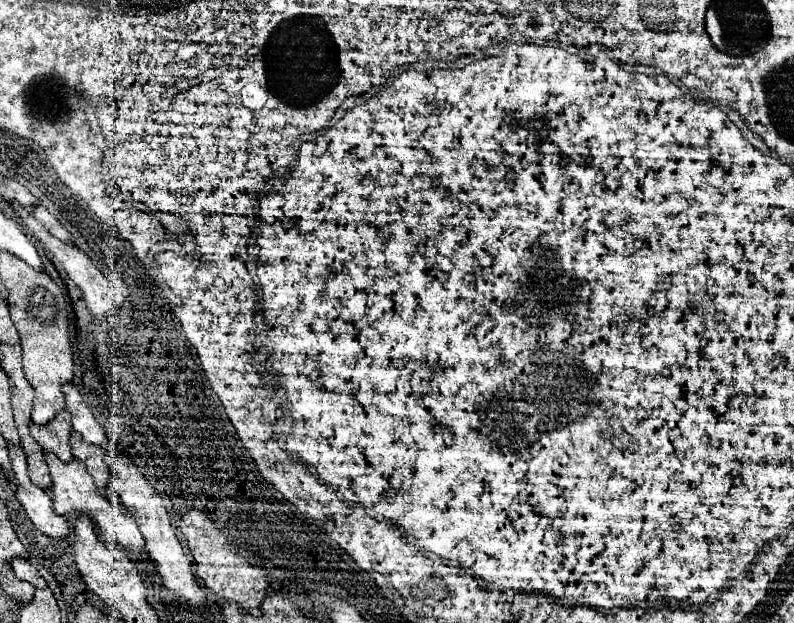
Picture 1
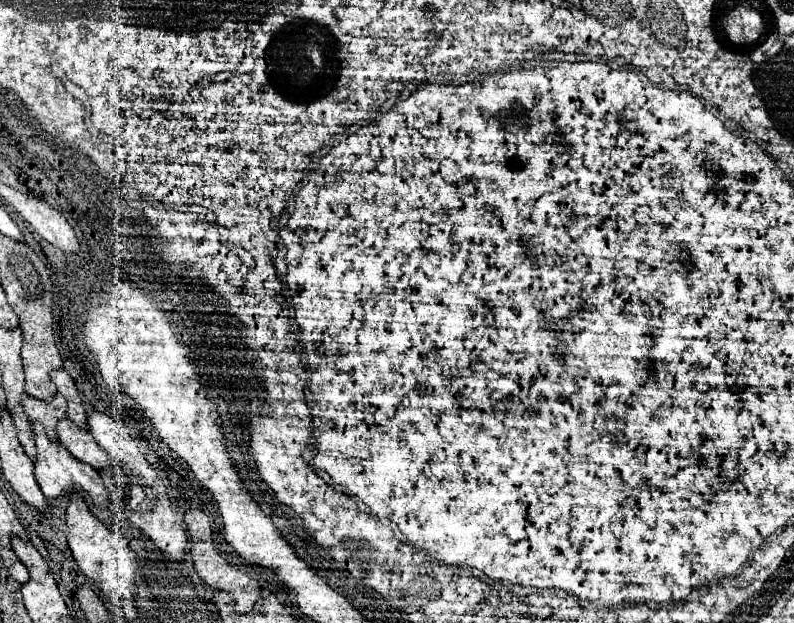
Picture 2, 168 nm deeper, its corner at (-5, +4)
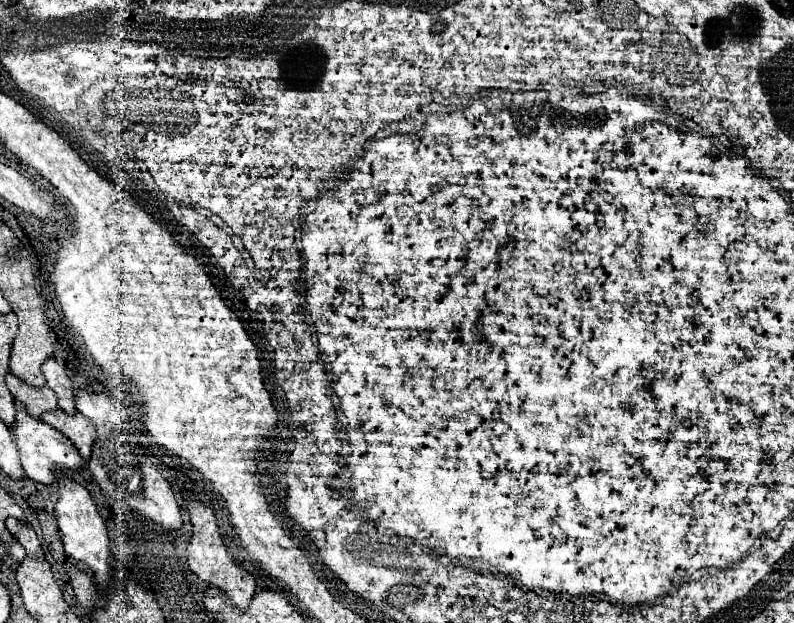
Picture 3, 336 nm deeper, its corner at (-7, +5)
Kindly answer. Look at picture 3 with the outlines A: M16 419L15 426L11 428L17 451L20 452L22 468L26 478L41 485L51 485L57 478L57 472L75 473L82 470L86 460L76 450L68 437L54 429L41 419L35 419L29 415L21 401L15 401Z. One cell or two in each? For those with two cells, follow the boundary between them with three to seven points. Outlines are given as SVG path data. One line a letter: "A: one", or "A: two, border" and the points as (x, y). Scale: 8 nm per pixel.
A: one

